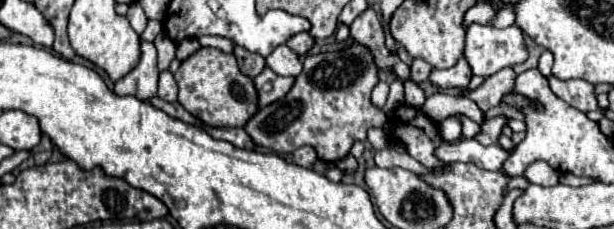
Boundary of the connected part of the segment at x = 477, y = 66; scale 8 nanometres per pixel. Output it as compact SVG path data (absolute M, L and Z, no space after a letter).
M470 25L466 29L464 59L478 77L490 77L504 67L526 61L522 31L512 25L496 29L494 25Z

